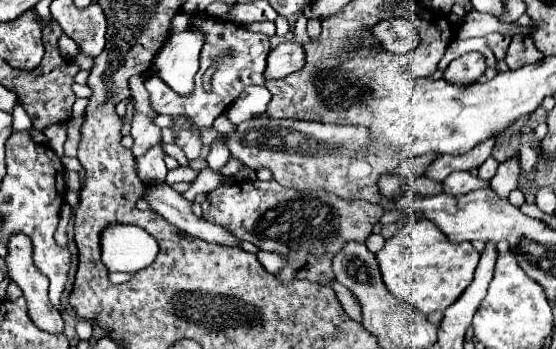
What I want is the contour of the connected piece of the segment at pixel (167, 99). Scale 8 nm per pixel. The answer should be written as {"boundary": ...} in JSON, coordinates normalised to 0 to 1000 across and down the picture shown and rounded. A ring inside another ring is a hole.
{"boundary":[[[347,49],[344,60],[347,83],[358,83],[372,100],[369,112],[369,135],[362,146],[362,198],[358,215],[351,221],[351,261],[338,278],[329,278],[311,261],[290,226],[272,218],[261,232],[264,261],[272,266],[272,307],[282,324],[300,324],[300,330],[336,330],[344,335],[344,347],[358,364],[379,364],[383,347],[394,335],[397,318],[405,318],[433,266],[441,249],[448,244],[477,244],[477,192],[480,192],[480,158],[487,146],[484,129],[484,106],[473,95],[451,95],[433,72],[423,66],[408,66],[397,54],[358,54]],[[412,146],[423,146],[419,163],[412,163],[408,181],[401,181],[401,192],[394,192],[394,203],[383,215],[383,261],[369,266],[362,249],[362,221],[365,221],[365,186],[379,186],[390,163],[408,158]]]}

